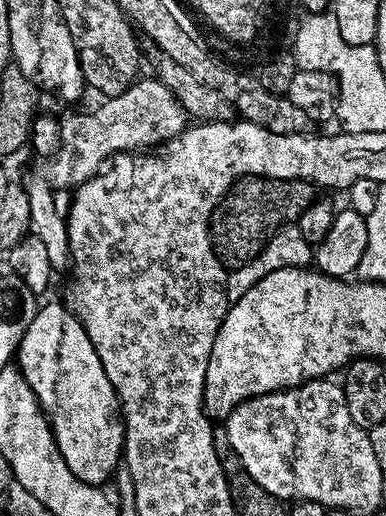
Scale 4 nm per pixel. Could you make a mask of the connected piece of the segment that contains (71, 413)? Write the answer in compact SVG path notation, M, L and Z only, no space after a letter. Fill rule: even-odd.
M65 302L46 303L37 308L35 317L27 326L23 339L19 342L16 354L16 366L22 372L24 381L32 389L36 401L42 407L50 427L54 431L54 440L60 449L60 457L85 483L106 485L111 482L110 474L119 470L124 459L126 445L126 425L122 418L122 409L118 394L114 391L112 381L108 381L108 373L104 373L104 365L84 329L84 325Z

